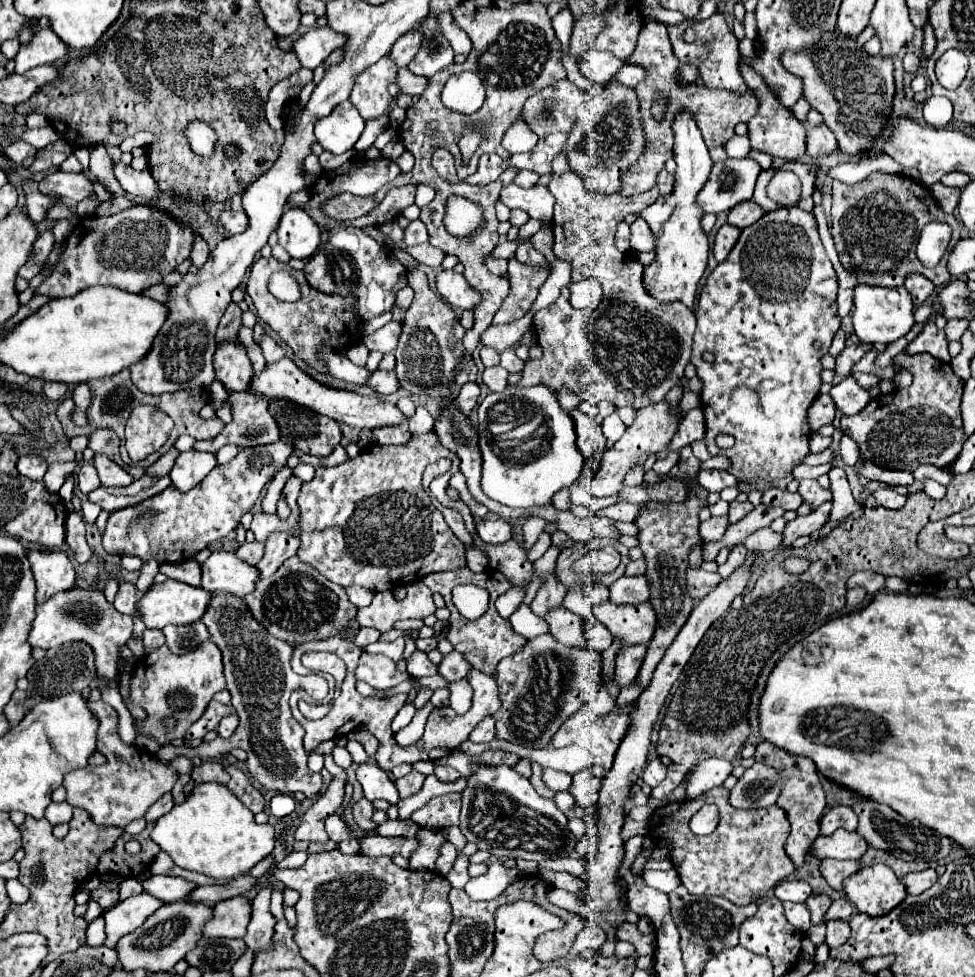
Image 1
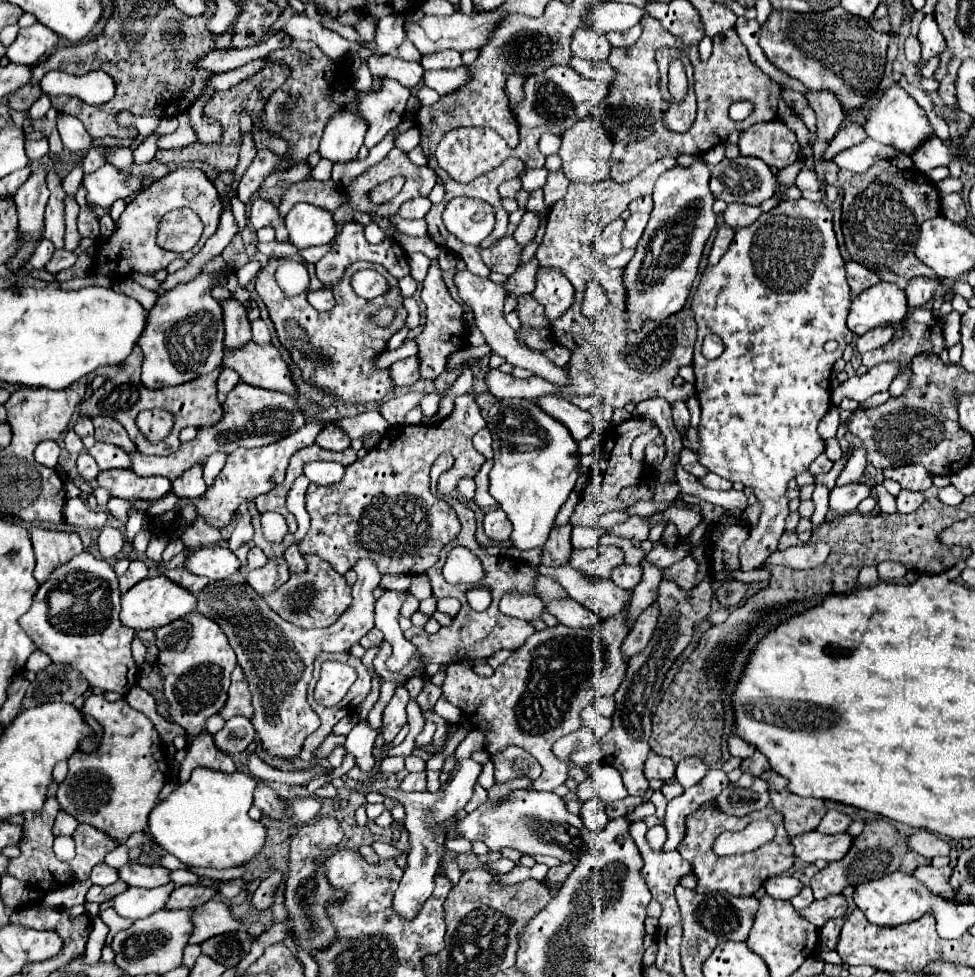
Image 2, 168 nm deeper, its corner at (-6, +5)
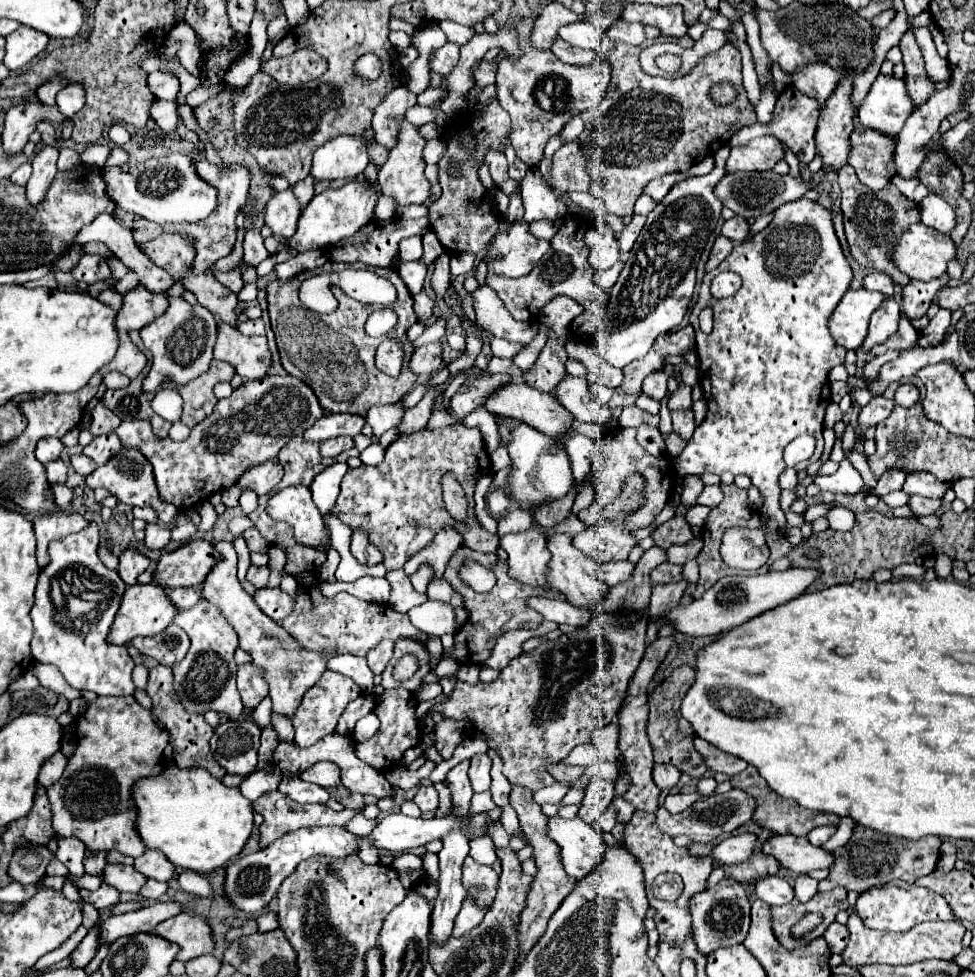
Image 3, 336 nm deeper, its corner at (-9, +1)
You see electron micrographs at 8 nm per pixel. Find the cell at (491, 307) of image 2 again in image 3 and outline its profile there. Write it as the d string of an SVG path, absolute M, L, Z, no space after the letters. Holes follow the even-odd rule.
M567 376L561 382L561 388L557 388L557 400L573 414L577 422L593 422L593 424L605 424L611 418L611 408L607 404L597 404L589 386L585 384L585 378Z

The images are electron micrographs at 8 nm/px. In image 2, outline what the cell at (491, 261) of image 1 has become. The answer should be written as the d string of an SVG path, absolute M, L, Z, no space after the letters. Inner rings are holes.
M504 236L498 244L492 244L490 248L482 248L480 256L492 272L500 270L500 274L512 274L520 262L520 252L522 248L518 248L514 238Z

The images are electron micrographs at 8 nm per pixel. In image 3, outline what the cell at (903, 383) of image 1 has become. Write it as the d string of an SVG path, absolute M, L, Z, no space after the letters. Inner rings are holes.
M907 316L899 318L899 328L893 336L889 336L883 344L873 346L873 354L885 354L889 350L903 350L903 348L913 348L917 340L917 330L911 326Z

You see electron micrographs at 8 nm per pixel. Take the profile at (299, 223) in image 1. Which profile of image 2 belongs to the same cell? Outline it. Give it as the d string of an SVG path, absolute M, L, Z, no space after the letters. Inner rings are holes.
M306 202L294 204L284 220L286 230L290 232L290 242L300 250L308 246L322 246L336 234L332 212Z

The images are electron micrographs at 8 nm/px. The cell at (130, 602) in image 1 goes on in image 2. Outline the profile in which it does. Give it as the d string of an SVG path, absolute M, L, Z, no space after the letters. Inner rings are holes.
M140 560L130 562L130 568L126 570L126 574L120 576L120 592L126 594L132 586L136 586L136 584L138 584L140 580L144 580L144 578L148 578L148 568L146 568L146 564L140 562Z

